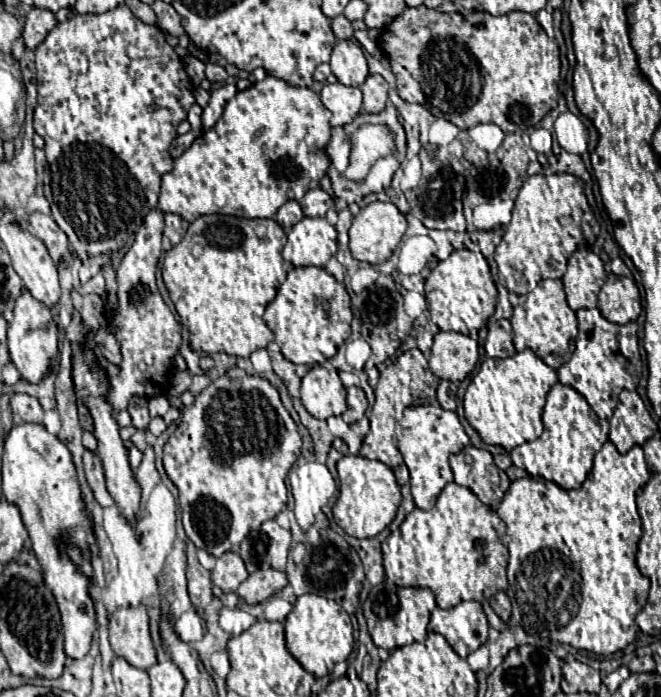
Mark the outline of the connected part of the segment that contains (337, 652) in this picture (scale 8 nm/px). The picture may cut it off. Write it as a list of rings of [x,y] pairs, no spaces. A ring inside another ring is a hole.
[[[301,595],[293,611],[285,619],[285,641],[289,653],[315,677],[325,677],[329,673],[327,663],[345,661],[353,651],[353,627],[347,611],[331,599],[321,595]]]

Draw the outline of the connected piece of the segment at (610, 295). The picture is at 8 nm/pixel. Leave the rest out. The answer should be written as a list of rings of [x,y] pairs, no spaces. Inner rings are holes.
[[[611,273],[601,287],[597,307],[611,323],[625,325],[635,321],[641,313],[641,295],[635,281]]]

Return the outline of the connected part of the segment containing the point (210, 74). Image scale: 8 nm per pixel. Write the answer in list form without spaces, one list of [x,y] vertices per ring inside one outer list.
[[[207,63],[207,79],[211,81],[211,83],[223,83],[223,81],[227,81],[227,71],[221,67],[221,65],[215,65],[215,63]]]

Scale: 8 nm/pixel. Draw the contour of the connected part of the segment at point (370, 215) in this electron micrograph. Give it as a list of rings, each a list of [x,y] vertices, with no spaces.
[[[381,201],[369,203],[367,207],[363,207],[359,211],[359,215],[353,219],[353,225],[349,229],[351,255],[357,261],[365,261],[371,265],[385,263],[393,255],[393,251],[397,249],[405,231],[407,231],[407,219],[393,203],[381,203]]]

